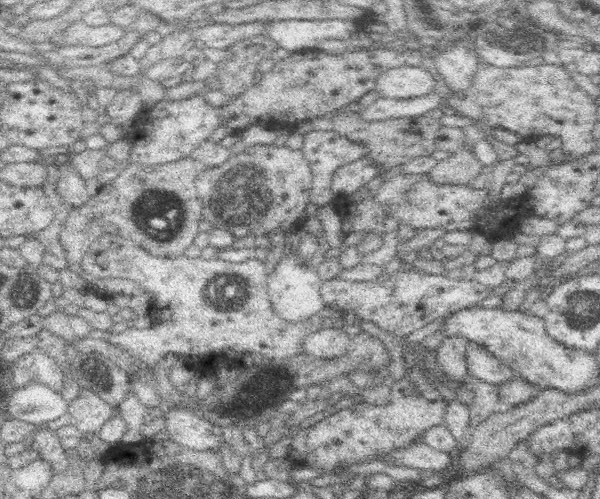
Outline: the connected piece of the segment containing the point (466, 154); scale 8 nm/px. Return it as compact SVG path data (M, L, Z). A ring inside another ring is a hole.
M468 143L448 158L438 161L428 174L433 183L469 185L471 179L481 173L481 169L483 165L477 161Z

